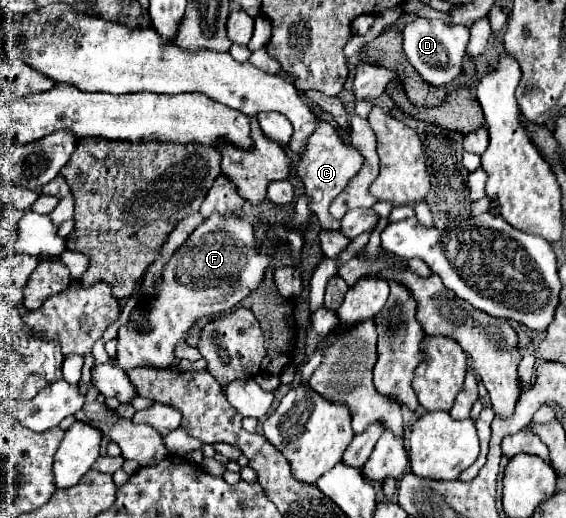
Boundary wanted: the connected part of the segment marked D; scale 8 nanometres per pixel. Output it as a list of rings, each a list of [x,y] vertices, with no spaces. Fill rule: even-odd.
[[[415,18],[411,24],[403,28],[403,52],[411,62],[411,66],[419,72],[423,82],[431,86],[443,86],[461,74],[461,60],[467,42],[469,42],[469,28],[455,24],[449,26],[441,20]]]

